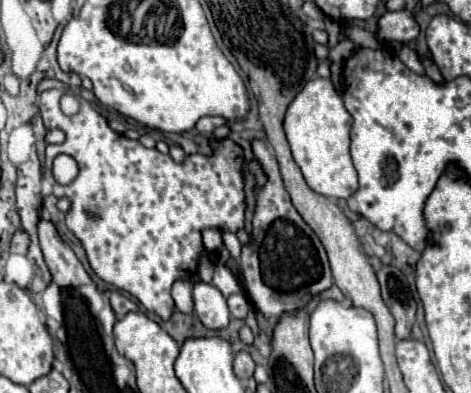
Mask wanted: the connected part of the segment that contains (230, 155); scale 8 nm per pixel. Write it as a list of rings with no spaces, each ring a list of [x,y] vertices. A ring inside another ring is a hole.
[[[49,89],[49,91],[43,91],[43,93],[39,95],[39,101],[41,101],[39,113],[41,113],[41,119],[43,119],[45,129],[63,129],[65,135],[67,135],[65,143],[61,143],[61,145],[47,145],[47,157],[45,157],[47,161],[45,161],[45,173],[43,173],[43,175],[45,175],[47,181],[51,181],[51,185],[53,185],[53,195],[55,195],[55,197],[69,197],[69,199],[71,199],[71,209],[67,211],[67,227],[69,227],[69,231],[83,243],[83,249],[85,249],[85,253],[87,253],[87,261],[89,261],[93,273],[95,273],[97,277],[101,277],[103,281],[115,285],[117,289],[123,289],[123,291],[131,293],[135,299],[139,299],[139,301],[143,303],[143,307],[145,307],[147,311],[157,313],[163,321],[167,321],[167,319],[171,317],[173,307],[175,307],[173,297],[171,297],[171,285],[173,285],[177,279],[191,279],[191,277],[197,273],[197,261],[199,261],[199,257],[205,253],[203,239],[201,239],[201,231],[203,231],[205,227],[215,227],[215,229],[227,229],[227,231],[237,233],[237,229],[243,227],[243,221],[245,221],[245,193],[243,193],[243,175],[241,175],[241,163],[243,163],[243,159],[241,159],[241,149],[239,149],[231,139],[223,139],[223,141],[215,143],[215,153],[213,153],[211,157],[205,157],[205,155],[189,155],[183,163],[175,163],[169,155],[159,153],[157,149],[147,149],[147,147],[143,147],[139,141],[133,141],[133,139],[129,139],[129,137],[113,131],[113,129],[107,125],[105,117],[101,117],[101,115],[91,107],[91,103],[85,101],[83,97],[79,97],[79,99],[81,99],[81,111],[79,111],[77,115],[73,115],[73,117],[67,117],[67,115],[61,111],[61,107],[59,107],[59,99],[61,99],[63,93],[65,93],[65,91],[61,91],[61,89]],[[57,153],[71,155],[71,157],[77,161],[77,165],[79,165],[79,175],[77,175],[69,185],[59,185],[59,183],[53,179],[53,175],[51,175],[51,163],[53,163],[53,159],[57,157]]]

